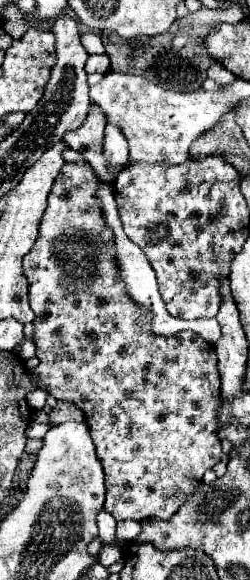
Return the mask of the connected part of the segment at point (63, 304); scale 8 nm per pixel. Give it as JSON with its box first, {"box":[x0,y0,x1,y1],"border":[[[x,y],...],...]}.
{"box":[24,164,222,522],"border":[[[64,164],[62,172],[58,174],[50,196],[48,196],[48,208],[42,216],[40,232],[38,238],[32,246],[32,250],[24,256],[24,274],[28,278],[28,292],[30,292],[30,306],[36,314],[34,318],[34,342],[36,342],[36,356],[40,358],[40,364],[32,370],[36,380],[40,384],[46,384],[48,394],[52,394],[56,400],[66,400],[82,408],[86,416],[86,424],[90,426],[90,434],[98,452],[98,460],[104,468],[106,476],[106,502],[104,510],[110,512],[118,522],[120,520],[146,520],[146,518],[160,518],[160,520],[170,520],[170,516],[186,502],[186,496],[202,484],[202,476],[208,468],[212,468],[220,456],[222,456],[222,446],[220,440],[216,438],[216,432],[222,428],[220,416],[218,416],[218,404],[220,404],[220,372],[218,372],[218,360],[214,354],[214,346],[200,336],[192,332],[178,332],[176,336],[170,338],[156,338],[152,336],[146,326],[144,326],[144,314],[142,310],[126,296],[124,286],[118,278],[116,262],[114,262],[114,238],[112,232],[104,226],[104,218],[100,214],[100,200],[96,196],[98,192],[98,176],[94,176],[94,170],[90,164]]]}

